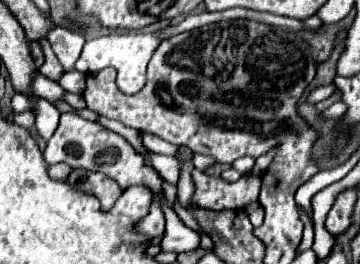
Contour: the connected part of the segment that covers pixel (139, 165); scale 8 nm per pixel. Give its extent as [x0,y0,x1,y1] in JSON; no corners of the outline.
[43,114,165,238]

